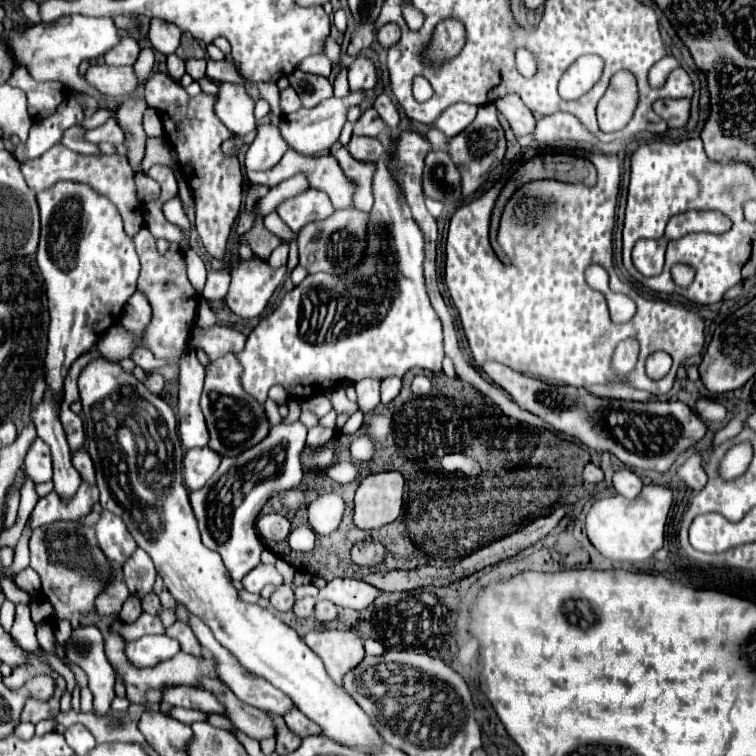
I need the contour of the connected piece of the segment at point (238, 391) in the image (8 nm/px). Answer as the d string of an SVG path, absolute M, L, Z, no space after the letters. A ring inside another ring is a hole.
M231 353L207 367L201 409L207 421L207 429L209 429L209 447L221 457L235 457L247 451L249 447L263 441L271 429L263 403L247 395L247 391L239 383L241 373L243 373L243 367L239 365L239 359Z

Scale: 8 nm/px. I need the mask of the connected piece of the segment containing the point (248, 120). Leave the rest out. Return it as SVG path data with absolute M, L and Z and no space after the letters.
M221 83L219 99L215 103L215 113L231 133L241 137L257 127L253 117L253 107L255 103L247 97L241 85Z

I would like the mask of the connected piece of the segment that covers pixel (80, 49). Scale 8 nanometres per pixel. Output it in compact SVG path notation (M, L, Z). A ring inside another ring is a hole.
M69 15L69 17L61 17L55 23L33 25L31 29L27 29L23 33L11 31L3 39L7 39L11 43L17 63L25 65L37 81L61 81L63 85L75 87L101 102L104 96L77 75L77 69L83 59L97 59L97 57L105 55L105 51L113 49L121 41L121 35L119 35L119 29L113 25L111 17Z

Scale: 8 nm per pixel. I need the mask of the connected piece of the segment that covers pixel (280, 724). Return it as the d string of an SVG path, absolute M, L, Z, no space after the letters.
M269 713L269 717L273 719L275 729L277 729L277 749L275 749L275 751L277 751L279 755L287 755L287 753L295 751L295 749L299 747L301 739L299 739L295 733L291 733L291 729L287 729L283 717L273 715L273 713Z

